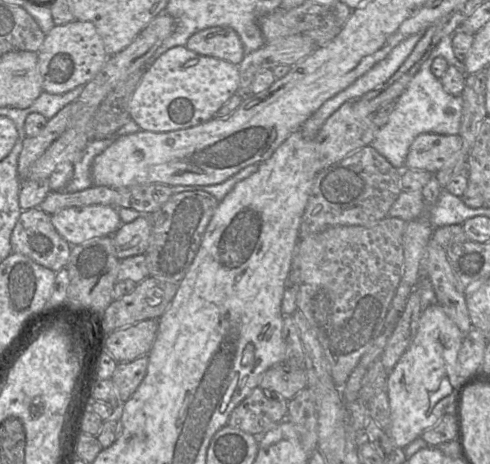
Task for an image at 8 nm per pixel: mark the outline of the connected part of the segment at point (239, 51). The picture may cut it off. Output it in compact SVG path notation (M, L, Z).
M227 26L201 30L192 35L186 47L198 54L212 56L239 65L245 53L237 32Z

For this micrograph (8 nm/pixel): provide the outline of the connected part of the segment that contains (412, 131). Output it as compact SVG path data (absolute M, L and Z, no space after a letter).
M446 36L432 50L430 56L421 65L419 71L414 75L404 92L394 102L394 108L389 115L388 122L378 128L370 146L375 148L394 167L399 170L405 169L405 161L409 148L414 139L423 133L433 133L439 135L459 134L462 98L447 93L441 81L431 72L431 64L437 57L444 58L448 65L457 67L460 71L465 71L463 62L459 61L453 51L452 36Z

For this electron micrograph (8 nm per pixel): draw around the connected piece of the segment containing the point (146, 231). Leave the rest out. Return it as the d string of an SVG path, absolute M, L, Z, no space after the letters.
M141 215L131 223L121 224L112 235L115 254L119 260L145 254L150 241L150 216Z

